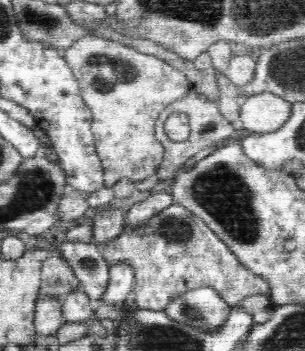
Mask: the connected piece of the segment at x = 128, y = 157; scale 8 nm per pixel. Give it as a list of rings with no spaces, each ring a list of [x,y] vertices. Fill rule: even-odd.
[[[95,35],[78,38],[62,53],[76,75],[85,104],[93,111],[92,132],[96,137],[94,144],[104,171],[104,186],[112,188],[120,178],[137,182],[155,174],[163,162],[165,152],[155,134],[156,122],[168,104],[193,89],[186,75],[160,58]]]

